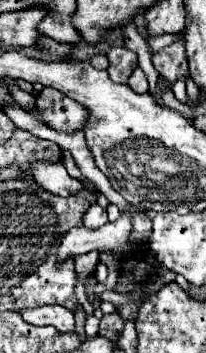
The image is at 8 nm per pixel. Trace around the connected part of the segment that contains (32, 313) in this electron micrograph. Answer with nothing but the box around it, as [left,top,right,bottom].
[17,306,75,332]

